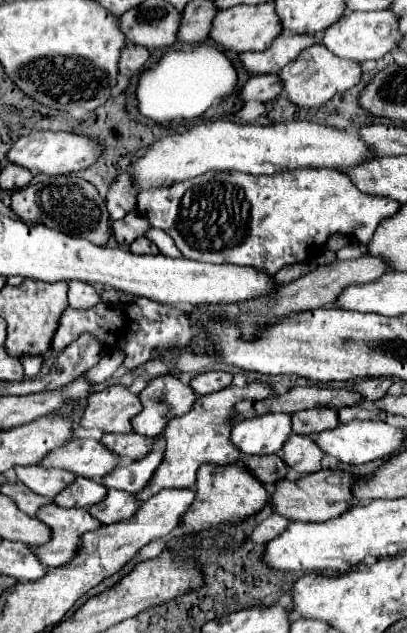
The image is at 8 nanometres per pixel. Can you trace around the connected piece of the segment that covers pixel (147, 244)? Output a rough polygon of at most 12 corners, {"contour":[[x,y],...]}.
{"contour":[[148,237],[130,245],[132,253],[158,255],[158,247]]}

